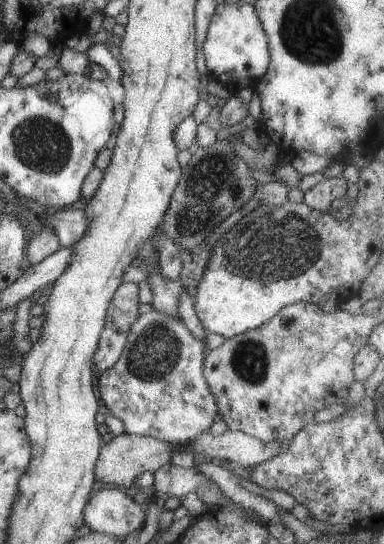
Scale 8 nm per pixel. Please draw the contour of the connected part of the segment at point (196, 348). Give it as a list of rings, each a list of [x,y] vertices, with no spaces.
[[[152,310],[140,314],[132,323],[120,357],[114,365],[102,371],[96,381],[100,399],[112,417],[122,421],[123,433],[148,435],[154,439],[164,440],[170,445],[170,449],[174,449],[170,453],[170,462],[182,468],[194,465],[194,453],[190,451],[190,444],[200,433],[208,430],[217,414],[215,396],[210,393],[206,379],[202,375],[205,352],[205,345],[188,331],[180,319]]]

